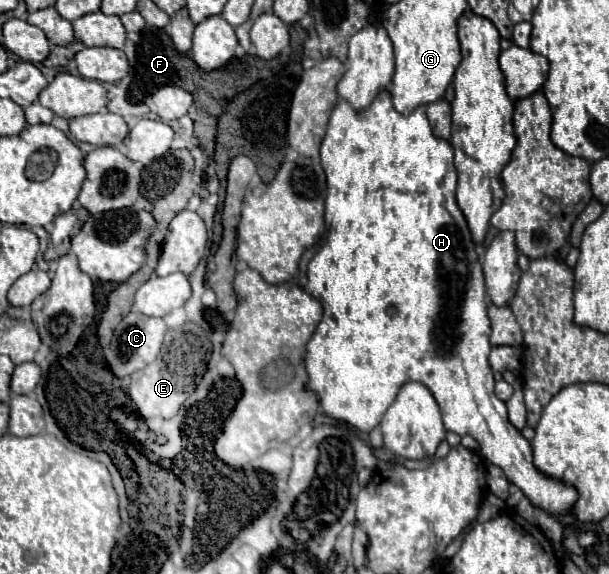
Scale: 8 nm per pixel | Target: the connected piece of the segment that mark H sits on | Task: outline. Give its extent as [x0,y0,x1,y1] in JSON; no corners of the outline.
[304,91,578,523]

